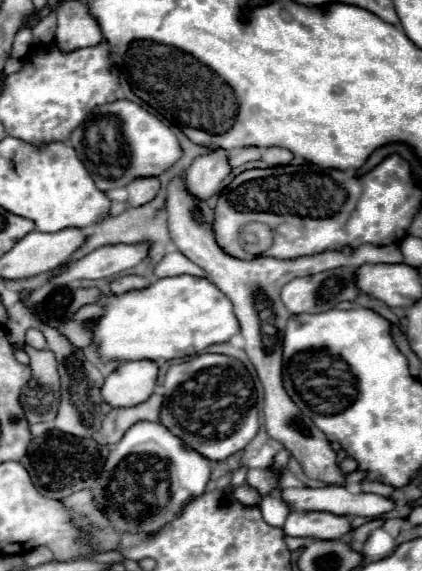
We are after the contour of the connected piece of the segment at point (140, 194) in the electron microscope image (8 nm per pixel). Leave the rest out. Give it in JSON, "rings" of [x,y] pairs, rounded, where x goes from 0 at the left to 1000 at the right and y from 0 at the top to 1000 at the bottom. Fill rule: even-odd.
{"rings":[[[318,312],[318,319],[308,319],[299,333],[303,333],[303,357],[336,361],[374,340],[379,315],[374,312]]]}

